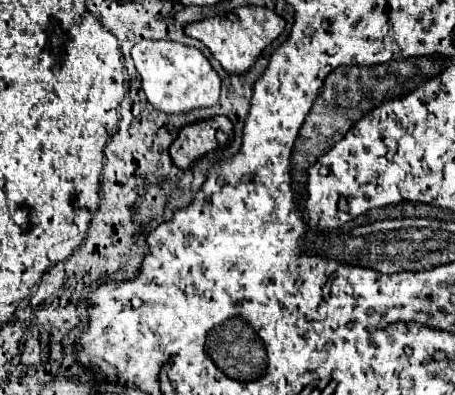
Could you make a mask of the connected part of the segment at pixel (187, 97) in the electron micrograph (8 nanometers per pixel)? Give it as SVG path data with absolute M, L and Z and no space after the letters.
M143 40L131 48L131 58L141 76L143 92L155 108L169 114L179 114L219 102L219 88L222 84L219 74L197 48L169 40Z

